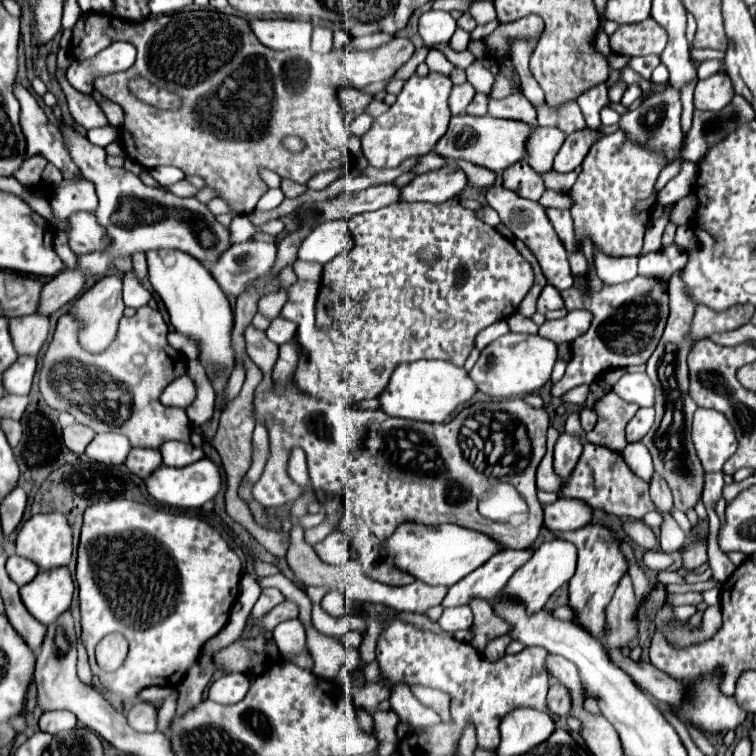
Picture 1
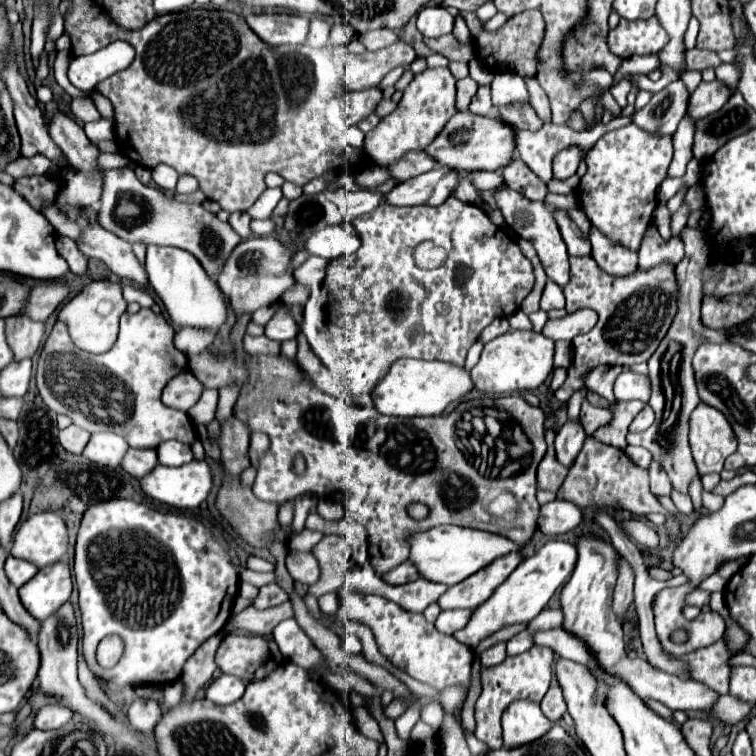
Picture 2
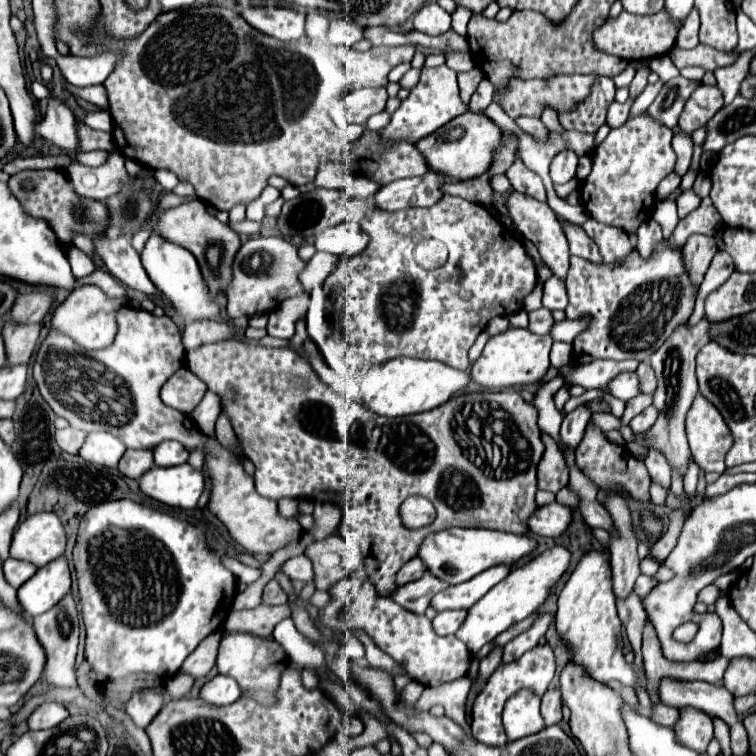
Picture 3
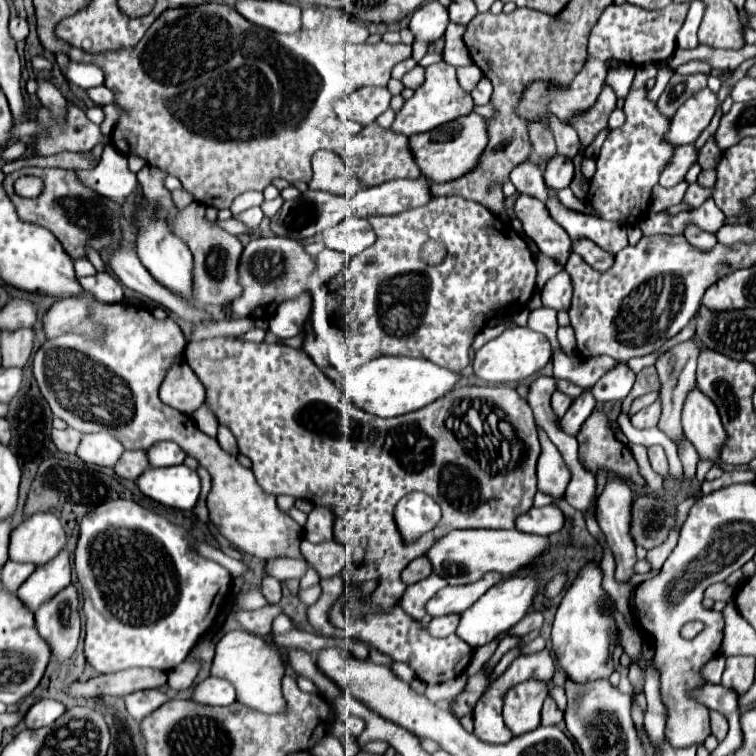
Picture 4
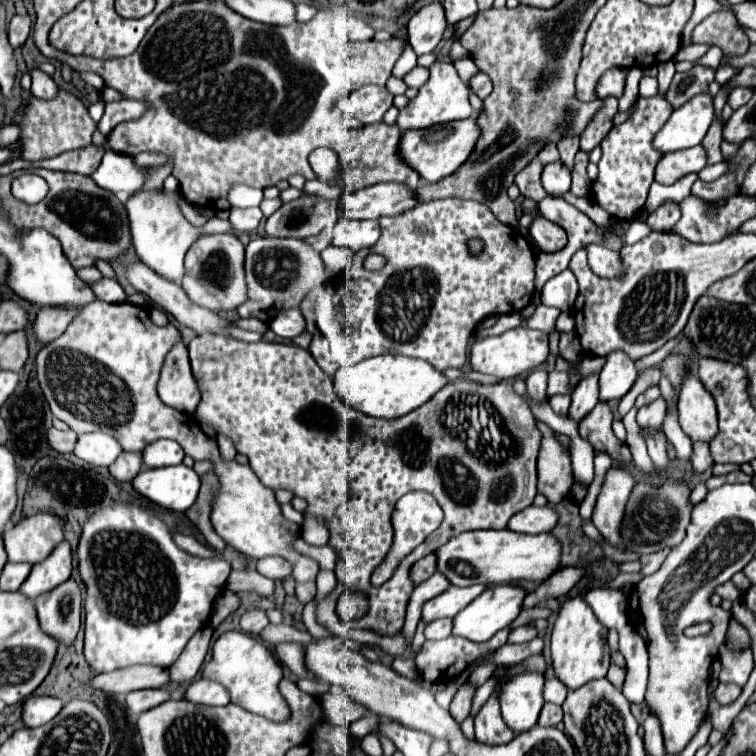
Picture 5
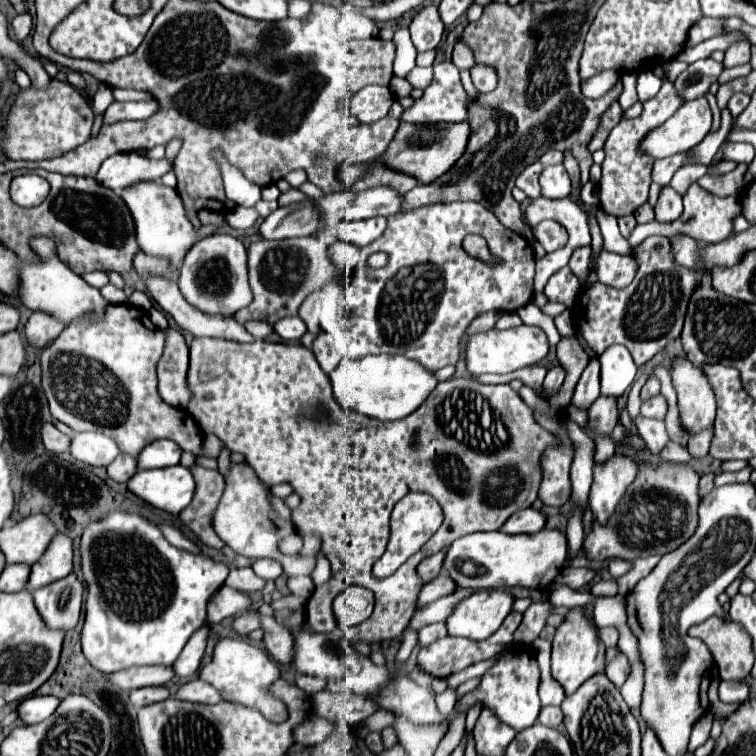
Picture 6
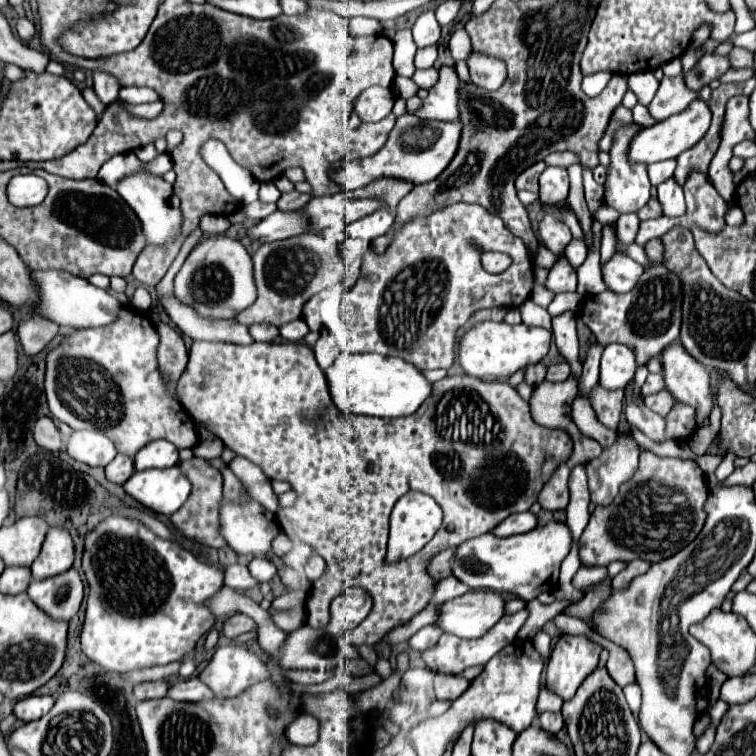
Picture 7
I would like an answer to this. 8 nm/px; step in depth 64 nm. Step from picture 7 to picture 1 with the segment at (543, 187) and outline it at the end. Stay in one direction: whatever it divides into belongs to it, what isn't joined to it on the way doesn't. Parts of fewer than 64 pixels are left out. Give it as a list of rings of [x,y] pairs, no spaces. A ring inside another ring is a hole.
[[[588,126],[566,136],[562,148],[558,150],[558,154],[554,158],[554,170],[570,172],[576,166],[580,166],[584,156],[590,152],[592,144],[596,144],[596,140],[600,140],[600,138],[602,138],[600,130],[592,130]]]

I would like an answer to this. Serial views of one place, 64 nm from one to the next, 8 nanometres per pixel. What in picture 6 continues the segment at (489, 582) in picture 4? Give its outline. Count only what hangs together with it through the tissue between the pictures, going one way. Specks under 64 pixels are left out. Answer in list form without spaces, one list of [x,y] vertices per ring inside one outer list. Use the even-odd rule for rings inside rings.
[[[458,588],[452,596],[444,596],[444,598],[436,600],[436,602],[432,602],[432,604],[426,604],[424,608],[420,608],[420,610],[412,616],[412,620],[410,620],[412,628],[414,628],[414,630],[420,630],[420,628],[424,628],[424,626],[428,626],[428,624],[446,620],[446,618],[450,616],[452,608],[456,608],[456,602],[464,600],[464,596],[472,596],[472,592],[476,592],[476,590],[474,590],[474,588]]]

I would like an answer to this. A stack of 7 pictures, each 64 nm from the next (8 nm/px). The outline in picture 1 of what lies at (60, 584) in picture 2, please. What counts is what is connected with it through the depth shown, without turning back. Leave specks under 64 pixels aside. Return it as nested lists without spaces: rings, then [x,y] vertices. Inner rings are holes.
[[[68,568],[38,572],[38,576],[20,588],[26,610],[44,626],[58,620],[72,602],[74,582]]]

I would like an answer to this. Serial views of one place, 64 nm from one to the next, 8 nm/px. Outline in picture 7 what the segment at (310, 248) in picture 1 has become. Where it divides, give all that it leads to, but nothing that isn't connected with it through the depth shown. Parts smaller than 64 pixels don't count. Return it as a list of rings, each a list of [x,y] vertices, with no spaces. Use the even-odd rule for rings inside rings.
[[[380,210],[380,212],[374,212],[372,216],[366,216],[348,224],[346,232],[350,238],[360,238],[370,244],[378,236],[384,236],[392,224],[394,224],[394,216],[386,210]]]

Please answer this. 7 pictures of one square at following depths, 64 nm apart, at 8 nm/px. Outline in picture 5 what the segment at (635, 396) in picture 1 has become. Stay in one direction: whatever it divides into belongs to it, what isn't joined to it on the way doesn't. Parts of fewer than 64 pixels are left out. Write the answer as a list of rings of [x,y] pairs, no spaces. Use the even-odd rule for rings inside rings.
[[[624,352],[608,354],[606,366],[600,372],[600,400],[620,400],[632,388],[636,376],[634,362]]]

